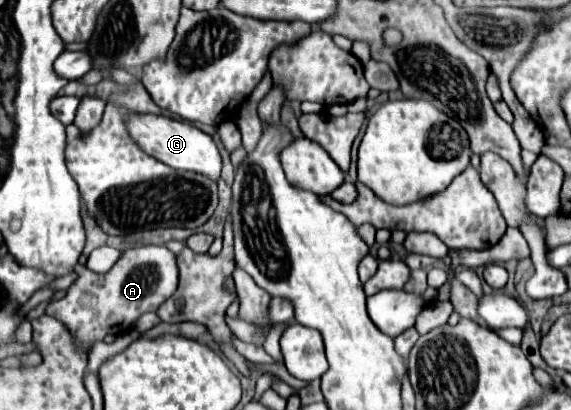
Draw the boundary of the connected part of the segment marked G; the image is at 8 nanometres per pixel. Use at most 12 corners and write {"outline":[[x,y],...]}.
{"outline":[[132,114],[128,132],[146,154],[214,182],[212,136],[166,116]]}

